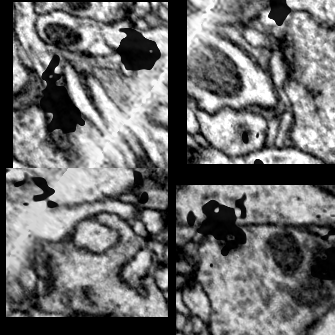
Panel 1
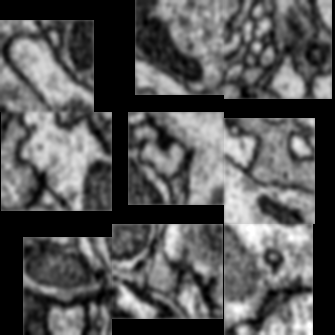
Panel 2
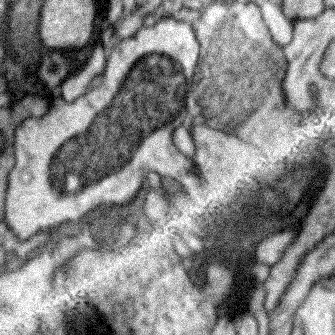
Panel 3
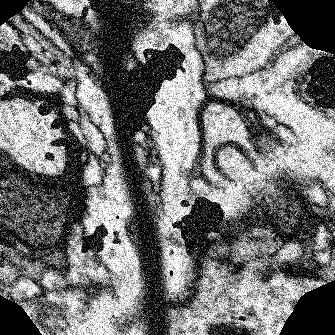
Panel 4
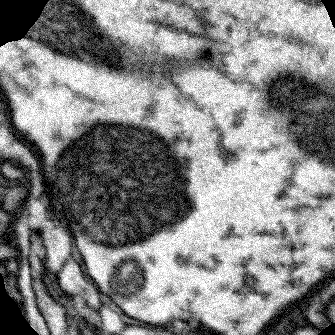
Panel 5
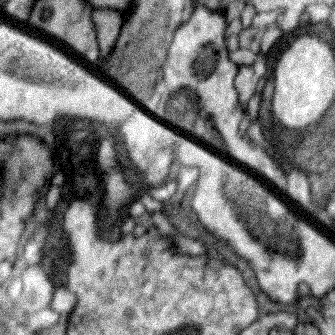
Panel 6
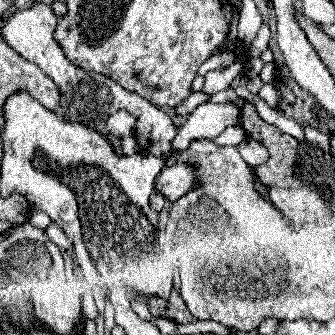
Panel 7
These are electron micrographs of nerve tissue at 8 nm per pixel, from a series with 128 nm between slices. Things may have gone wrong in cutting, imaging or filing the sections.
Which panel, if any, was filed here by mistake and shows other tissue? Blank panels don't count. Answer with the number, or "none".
5

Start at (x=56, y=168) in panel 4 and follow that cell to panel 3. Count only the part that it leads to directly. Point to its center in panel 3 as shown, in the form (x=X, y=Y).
(x=67, y=20)

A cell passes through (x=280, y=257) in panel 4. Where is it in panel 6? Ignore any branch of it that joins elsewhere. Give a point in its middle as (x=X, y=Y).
(x=63, y=301)

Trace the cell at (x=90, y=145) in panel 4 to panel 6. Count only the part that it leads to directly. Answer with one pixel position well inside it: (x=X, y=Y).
(x=245, y=80)

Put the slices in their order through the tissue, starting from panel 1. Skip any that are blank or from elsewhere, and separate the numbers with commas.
1, 2, 7, 3, 6, 4

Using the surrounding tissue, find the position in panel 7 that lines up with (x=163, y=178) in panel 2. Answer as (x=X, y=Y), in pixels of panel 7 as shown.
(x=137, y=198)

